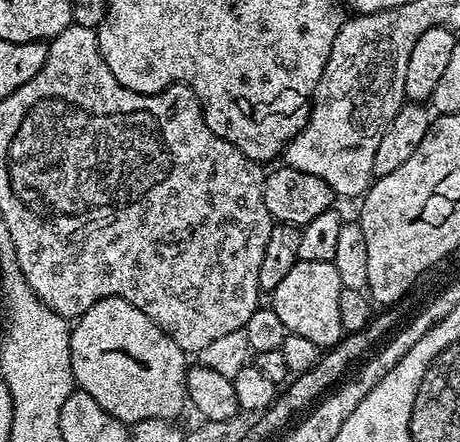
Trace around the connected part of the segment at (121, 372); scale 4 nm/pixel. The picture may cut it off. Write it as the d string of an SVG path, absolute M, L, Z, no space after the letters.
M109 297L96 303L87 313L73 322L70 330L70 354L72 355L72 371L77 388L92 395L104 411L116 419L133 423L144 419L177 418L182 408L187 408L186 371L187 354L182 352L169 333L165 333L144 311L132 307L119 297Z

